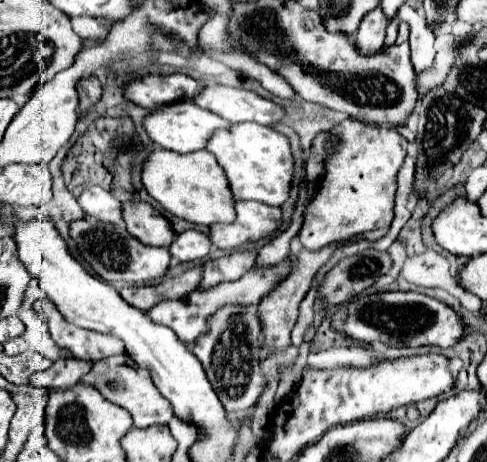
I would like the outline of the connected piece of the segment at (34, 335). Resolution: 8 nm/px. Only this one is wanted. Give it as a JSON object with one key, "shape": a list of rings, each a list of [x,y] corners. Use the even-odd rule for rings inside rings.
{"shape":[[[26,297],[24,305],[22,305],[22,313],[18,315],[24,325],[26,325],[26,331],[22,333],[22,337],[26,339],[26,343],[30,345],[32,351],[38,351],[40,355],[48,357],[50,361],[58,361],[58,359],[66,359],[66,357],[72,357],[66,349],[60,349],[50,333],[48,333],[48,327],[46,323],[36,315],[36,311],[32,311],[32,299]]]}

